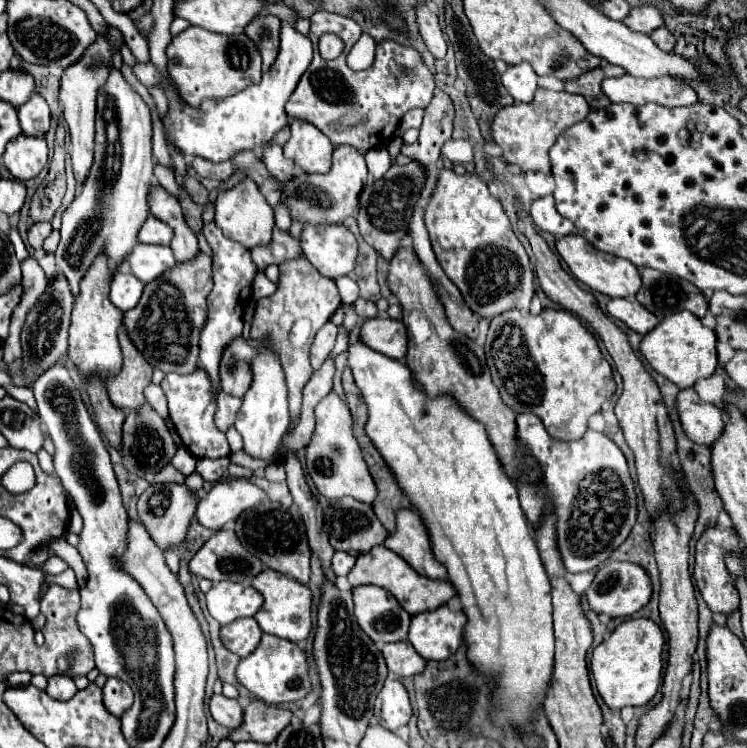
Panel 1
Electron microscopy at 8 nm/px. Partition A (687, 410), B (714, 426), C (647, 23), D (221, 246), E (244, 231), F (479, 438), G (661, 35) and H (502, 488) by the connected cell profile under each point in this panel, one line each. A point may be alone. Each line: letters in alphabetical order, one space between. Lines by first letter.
A B
C
D
E
F H
G

